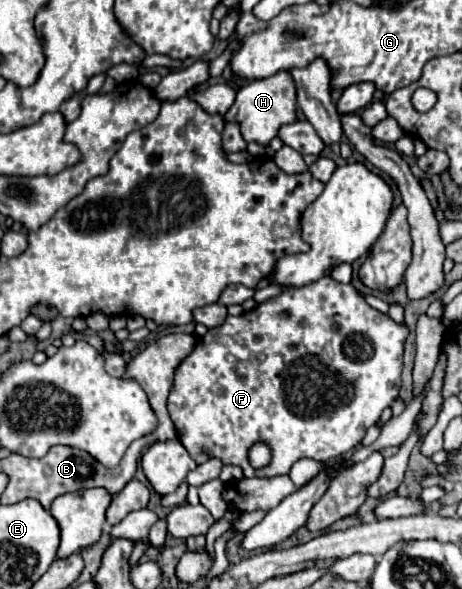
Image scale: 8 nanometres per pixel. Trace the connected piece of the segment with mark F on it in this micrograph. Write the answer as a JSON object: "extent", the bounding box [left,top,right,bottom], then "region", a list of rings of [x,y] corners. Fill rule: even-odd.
{"extent":[168,277,408,477],"region":[[[322,277],[322,279],[318,279],[310,285],[304,285],[300,289],[286,289],[286,291],[282,291],[282,295],[260,303],[258,307],[254,307],[252,311],[248,311],[244,315],[238,315],[238,317],[228,315],[222,325],[208,329],[208,333],[198,339],[194,351],[174,371],[174,385],[172,385],[172,391],[170,391],[170,397],[168,397],[168,413],[170,413],[170,417],[176,425],[178,439],[182,441],[182,445],[186,447],[186,451],[190,453],[190,457],[196,463],[204,463],[210,457],[218,457],[218,459],[222,459],[224,465],[242,467],[246,477],[288,475],[292,465],[298,459],[304,459],[304,457],[316,459],[316,461],[338,459],[340,455],[346,455],[350,449],[356,449],[360,445],[366,429],[370,425],[374,425],[378,421],[378,417],[382,415],[382,411],[386,407],[390,407],[392,401],[398,397],[400,373],[402,373],[402,351],[404,351],[406,337],[408,337],[406,325],[398,325],[390,319],[390,315],[384,315],[384,313],[372,309],[364,301],[364,297],[350,283],[344,285],[344,283],[334,281],[332,277]],[[228,353],[232,357],[236,357],[236,361],[228,361]],[[258,355],[264,355],[264,361],[258,361]],[[256,441],[264,441],[272,451],[270,463],[262,469],[254,469],[248,463],[248,449]]]}

